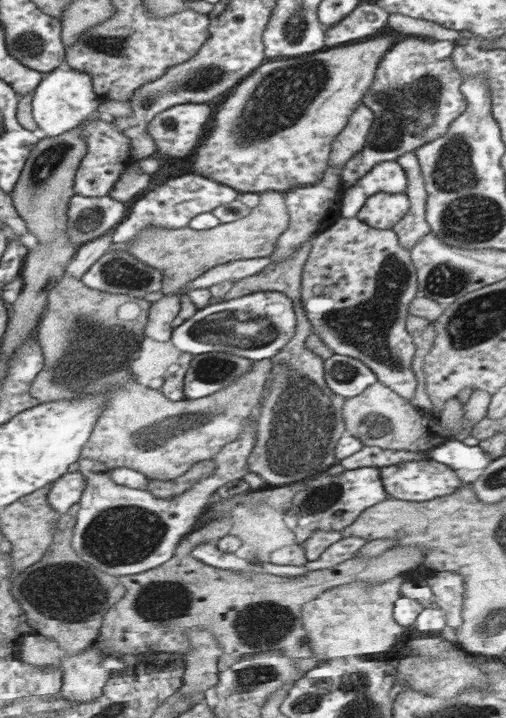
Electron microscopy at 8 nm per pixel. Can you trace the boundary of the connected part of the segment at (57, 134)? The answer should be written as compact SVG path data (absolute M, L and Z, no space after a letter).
M63 64L57 70L53 70L47 78L43 78L41 86L35 90L33 118L39 126L39 134L43 138L53 140L53 138L61 138L63 134L73 132L83 122L93 118L99 104L101 102L99 102L99 94L95 90L93 78L89 74L73 70L69 64Z

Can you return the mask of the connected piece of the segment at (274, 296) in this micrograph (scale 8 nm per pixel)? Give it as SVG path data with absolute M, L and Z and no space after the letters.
M259 292L233 300L223 300L213 308L203 308L197 316L191 316L171 332L173 346L183 354L205 354L205 352L231 352L253 362L277 358L279 352L295 334L295 310L293 300L279 292Z

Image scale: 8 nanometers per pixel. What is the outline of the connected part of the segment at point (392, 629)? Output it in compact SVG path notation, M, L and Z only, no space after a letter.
M395 576L369 590L363 590L365 584L337 586L323 592L315 600L303 604L301 622L307 632L305 644L309 646L309 652L315 652L321 660L327 658L333 660L333 658L365 656L365 654L379 654L393 650L393 646L397 646L397 642L401 642L409 634L409 628L401 626L393 618L397 594L401 594L403 582L405 582L403 576Z

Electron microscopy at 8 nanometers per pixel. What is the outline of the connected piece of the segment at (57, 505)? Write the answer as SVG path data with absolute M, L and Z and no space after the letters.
M69 472L65 478L59 478L55 484L51 484L49 492L49 504L59 512L67 514L71 506L79 504L83 500L83 494L87 490L87 478L83 472Z

